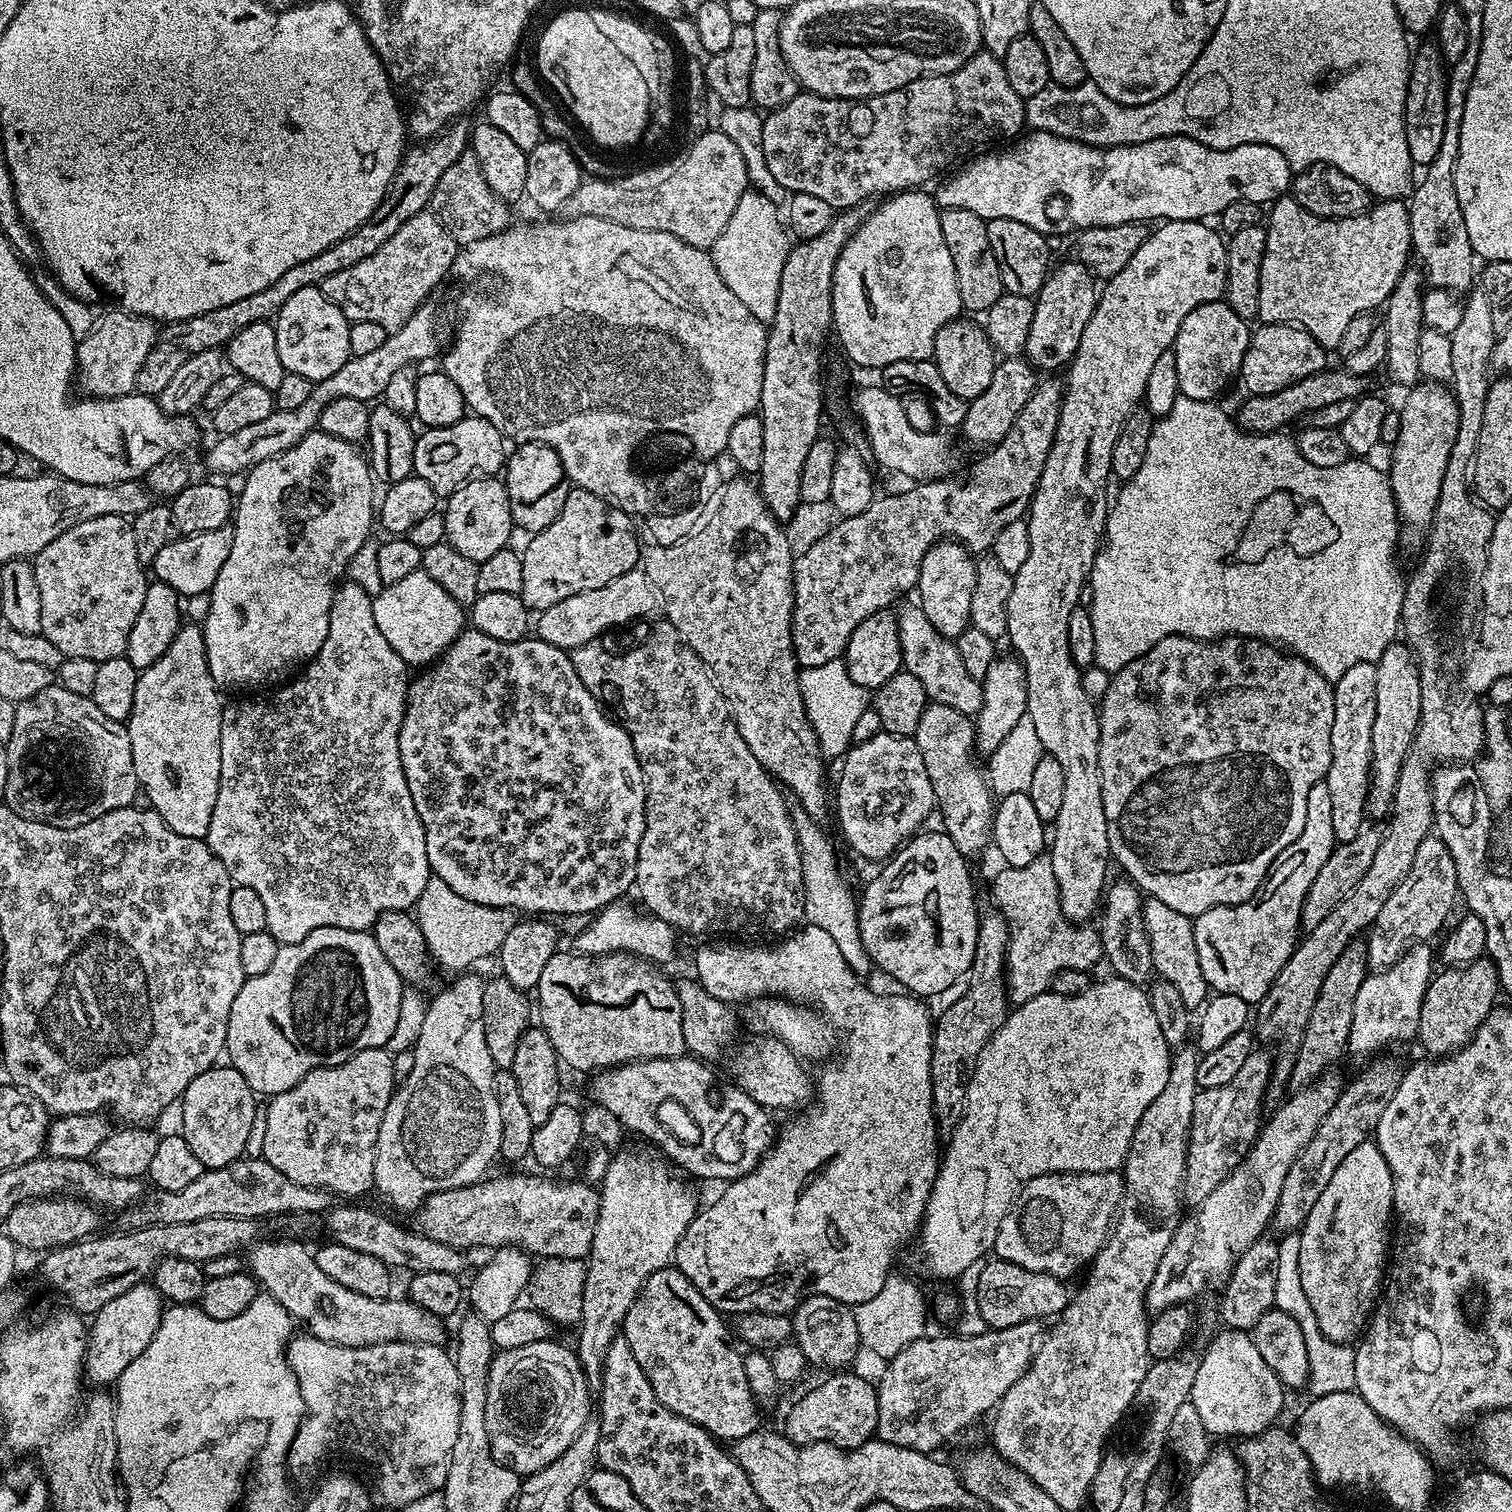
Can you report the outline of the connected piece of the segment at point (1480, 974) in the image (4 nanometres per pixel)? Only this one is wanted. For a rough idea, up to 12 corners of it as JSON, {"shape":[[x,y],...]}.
{"shape":[[1481,958],[1437,971],[1418,1044],[1432,1058],[1472,1041],[1502,992]]}

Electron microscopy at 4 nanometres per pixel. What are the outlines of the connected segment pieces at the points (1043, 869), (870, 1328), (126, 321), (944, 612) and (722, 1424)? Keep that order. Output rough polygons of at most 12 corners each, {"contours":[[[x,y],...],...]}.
{"contours":[[[1047,855],[992,880],[1013,1005],[1058,970],[1101,963],[1099,931],[1062,914]],[[888,1278],[852,1309],[863,1349],[892,1359],[927,1333],[927,1299]],[[101,315],[76,345],[81,393],[133,395],[158,344],[153,321]],[[941,539],[922,558],[915,591],[938,634],[970,626],[976,560]],[[669,1266],[622,1335],[662,1406],[717,1441],[758,1401],[721,1313]]]}

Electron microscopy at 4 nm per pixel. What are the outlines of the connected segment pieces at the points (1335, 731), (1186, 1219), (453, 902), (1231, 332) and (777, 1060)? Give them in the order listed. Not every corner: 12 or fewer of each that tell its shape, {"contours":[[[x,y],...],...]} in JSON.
{"contours":[[[1375,663],[1334,682],[1326,783],[1334,834],[1366,820]],[[1345,1077],[1293,1091],[1176,1227],[1149,1313],[1223,1283],[1265,1235],[1286,1174]],[[429,875],[414,909],[452,974],[495,957],[514,916]],[[1224,300],[1186,314],[1172,347],[1179,393],[1219,399],[1251,325]],[[775,1038],[732,1060],[735,1087],[763,1108],[813,1099],[805,1065]]]}

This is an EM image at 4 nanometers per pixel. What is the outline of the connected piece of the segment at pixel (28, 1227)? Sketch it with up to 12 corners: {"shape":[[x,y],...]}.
{"shape":[[79,1198],[28,1200],[2,1228],[44,1254],[89,1239],[101,1213]]}

